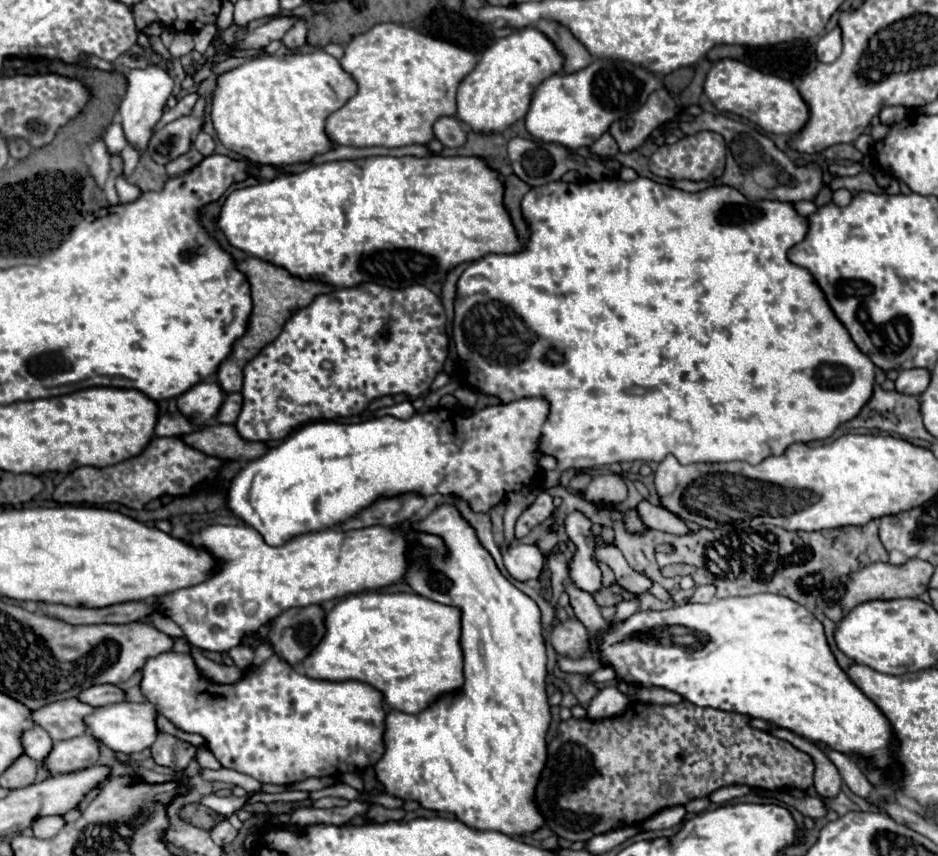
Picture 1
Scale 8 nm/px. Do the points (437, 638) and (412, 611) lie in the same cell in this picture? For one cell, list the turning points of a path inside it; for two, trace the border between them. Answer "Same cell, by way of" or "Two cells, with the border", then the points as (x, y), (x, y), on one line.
Same cell, by way of (422, 626)

